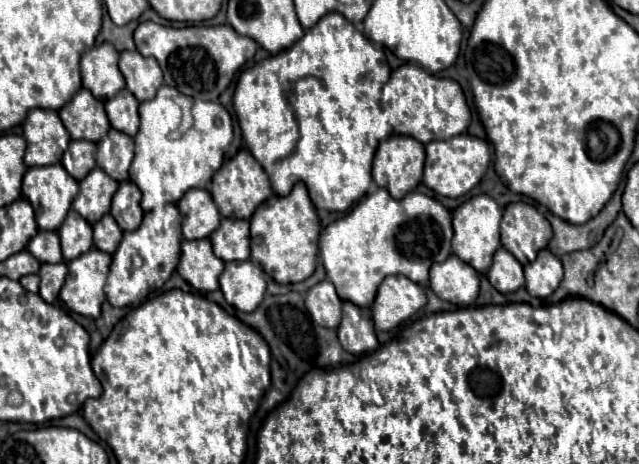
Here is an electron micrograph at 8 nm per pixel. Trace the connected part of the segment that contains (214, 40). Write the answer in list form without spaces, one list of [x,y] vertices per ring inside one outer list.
[[[144,21],[134,31],[136,49],[144,57],[154,57],[164,73],[164,83],[174,85],[180,93],[194,99],[218,101],[220,93],[230,85],[236,71],[254,59],[256,41],[242,37],[228,25],[198,25],[198,27],[164,27]]]

